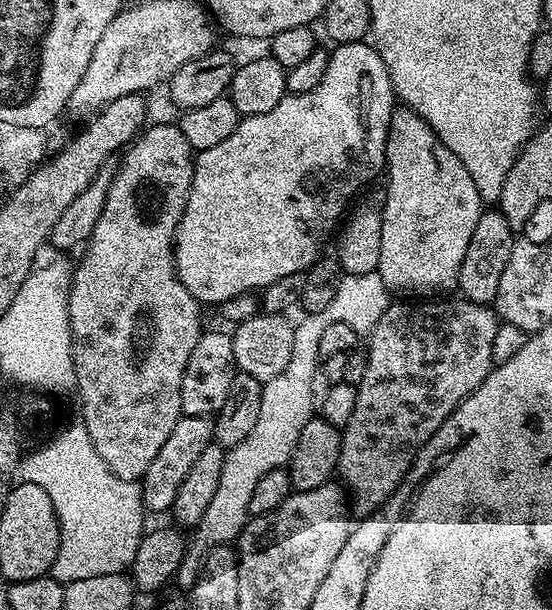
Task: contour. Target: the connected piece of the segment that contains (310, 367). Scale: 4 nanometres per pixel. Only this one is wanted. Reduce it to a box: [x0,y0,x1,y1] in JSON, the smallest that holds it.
[196,271,392,555]

